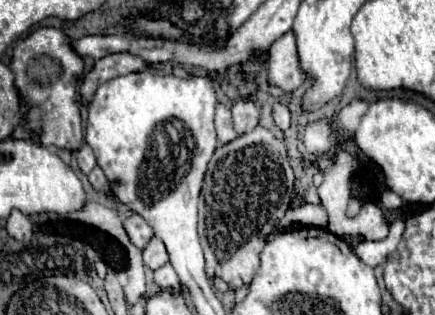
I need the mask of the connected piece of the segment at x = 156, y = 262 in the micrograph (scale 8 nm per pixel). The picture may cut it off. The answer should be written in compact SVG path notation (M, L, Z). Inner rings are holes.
M152 238L150 244L144 248L144 264L152 270L158 270L160 266L168 264L168 252L160 238Z

